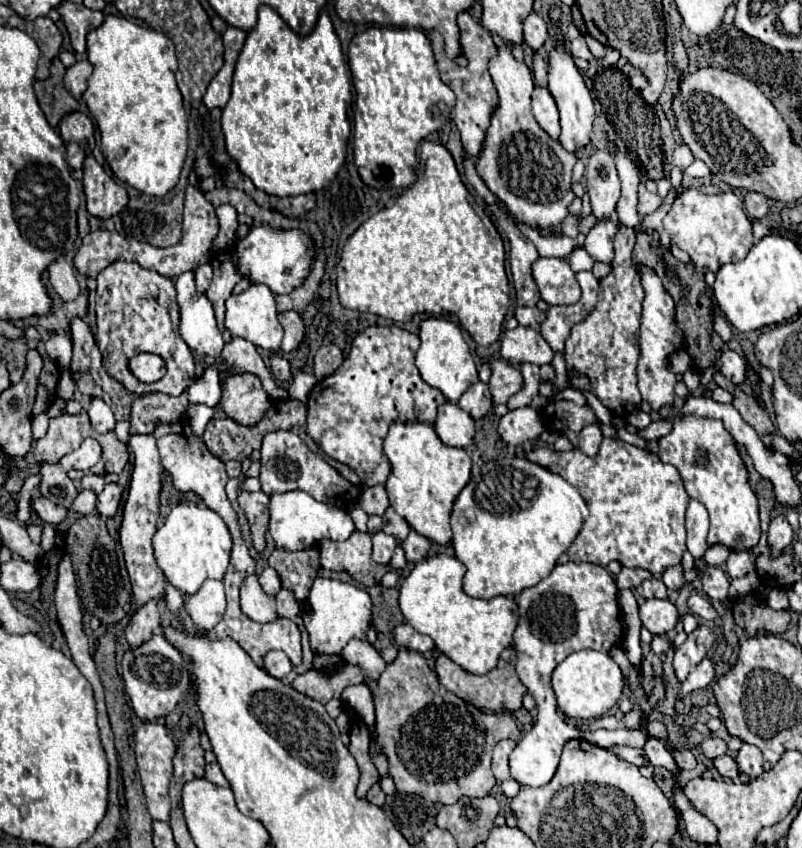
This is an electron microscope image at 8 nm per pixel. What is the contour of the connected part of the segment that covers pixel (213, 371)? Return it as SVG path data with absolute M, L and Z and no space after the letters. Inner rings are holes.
M210 365L206 369L206 373L186 391L190 405L204 403L208 407L216 407L220 403L220 393L222 393L222 389L220 389L220 379L216 365Z

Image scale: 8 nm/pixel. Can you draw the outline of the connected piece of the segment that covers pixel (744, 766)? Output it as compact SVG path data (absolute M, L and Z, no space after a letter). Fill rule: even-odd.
M744 743L742 749L738 751L736 755L736 763L738 763L738 769L742 775L754 779L754 777L760 777L762 775L762 753L758 747L754 745L748 745Z

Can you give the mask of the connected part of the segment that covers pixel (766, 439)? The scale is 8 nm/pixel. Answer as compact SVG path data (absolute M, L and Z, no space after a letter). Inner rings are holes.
M714 375L714 383L726 391L730 391L734 395L732 405L740 411L742 419L758 433L758 437L762 439L762 443L770 449L772 447L772 433L774 433L774 425L770 421L768 411L750 395L746 395L742 389L738 389L734 383L726 381L726 377L722 375Z

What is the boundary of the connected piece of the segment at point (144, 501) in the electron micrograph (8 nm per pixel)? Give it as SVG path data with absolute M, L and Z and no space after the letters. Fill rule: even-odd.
M130 435L128 441L130 451L134 453L134 471L130 479L130 491L124 503L124 519L120 525L120 545L124 551L126 569L132 583L132 595L136 605L144 605L150 599L164 597L164 573L156 565L152 537L156 533L156 519L158 519L158 495L160 495L160 481L164 467L160 465L160 455L156 447L156 439L152 435Z

